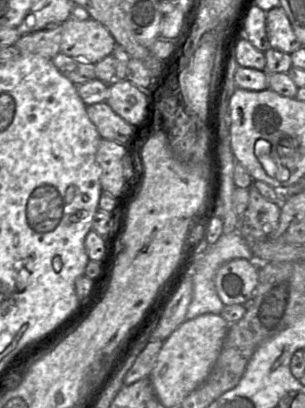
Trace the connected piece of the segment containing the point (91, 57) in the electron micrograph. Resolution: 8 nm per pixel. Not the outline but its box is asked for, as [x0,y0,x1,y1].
[60,18,116,64]

